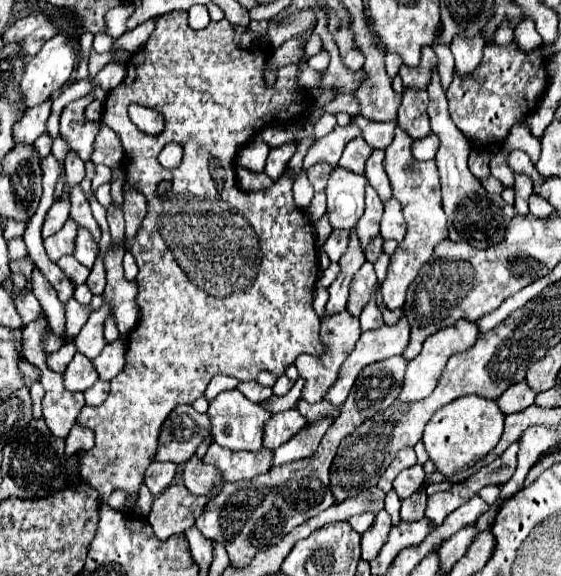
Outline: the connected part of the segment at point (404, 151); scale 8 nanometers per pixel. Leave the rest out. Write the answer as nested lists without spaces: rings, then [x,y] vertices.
[[[396,128],[396,136],[394,136],[392,144],[386,148],[386,160],[384,160],[386,174],[394,188],[394,198],[400,202],[402,214],[406,214],[406,224],[408,224],[408,232],[406,232],[404,240],[398,244],[394,256],[390,258],[388,274],[386,274],[386,280],[382,282],[382,304],[388,310],[402,308],[406,290],[408,290],[410,282],[416,278],[420,266],[430,260],[434,246],[438,242],[442,242],[444,238],[448,238],[446,214],[442,210],[442,194],[438,190],[434,160],[430,160],[430,162],[412,160],[414,158],[412,144],[414,144],[414,140],[402,128]]]

